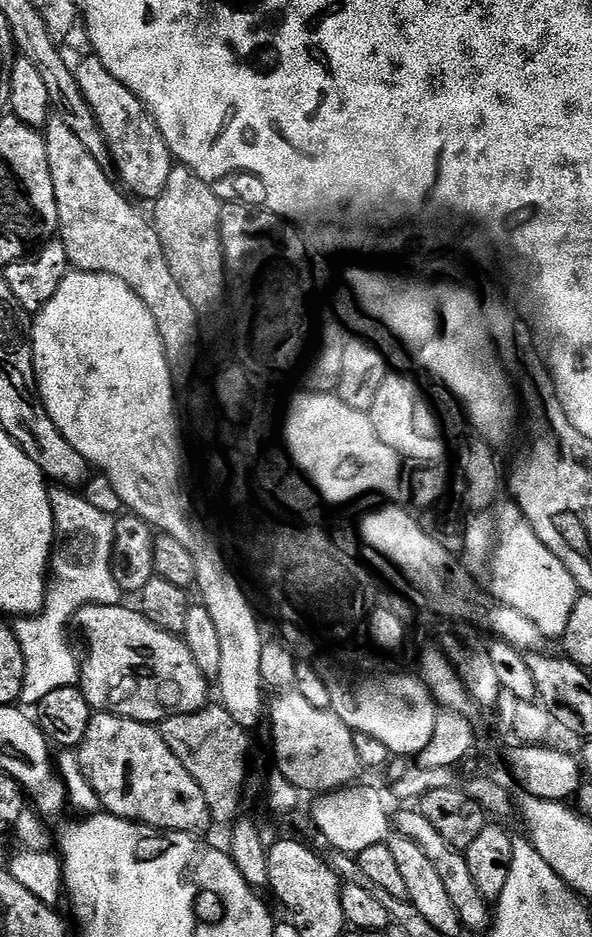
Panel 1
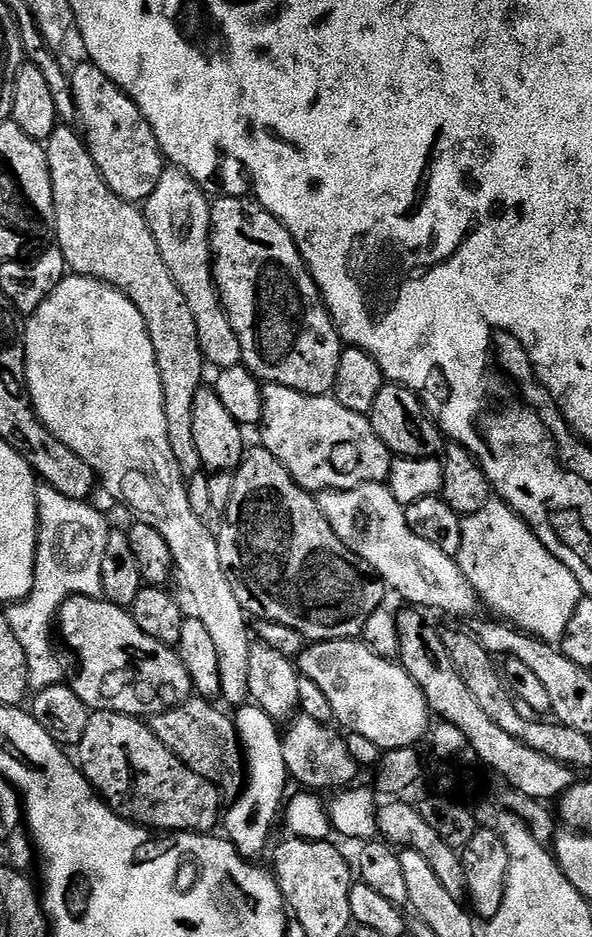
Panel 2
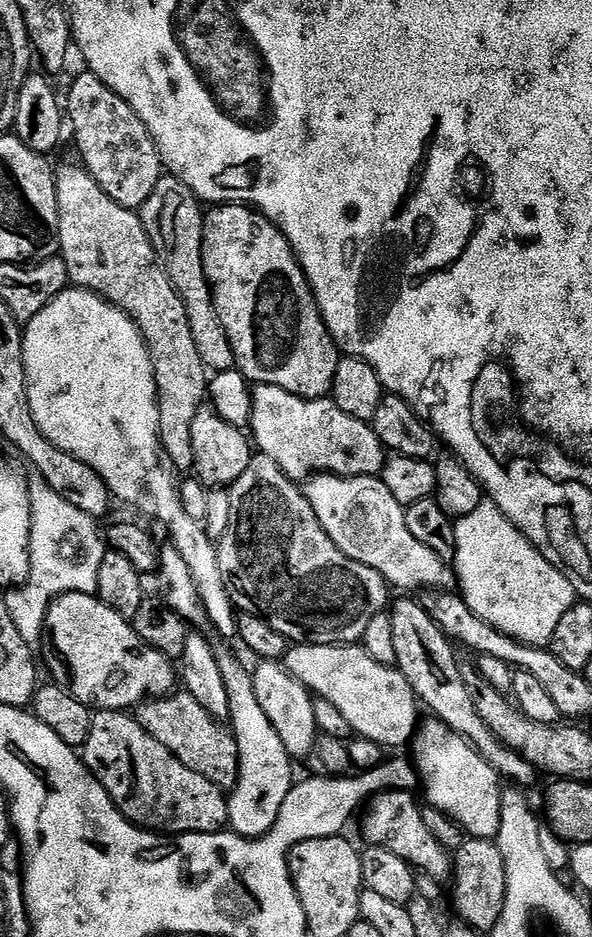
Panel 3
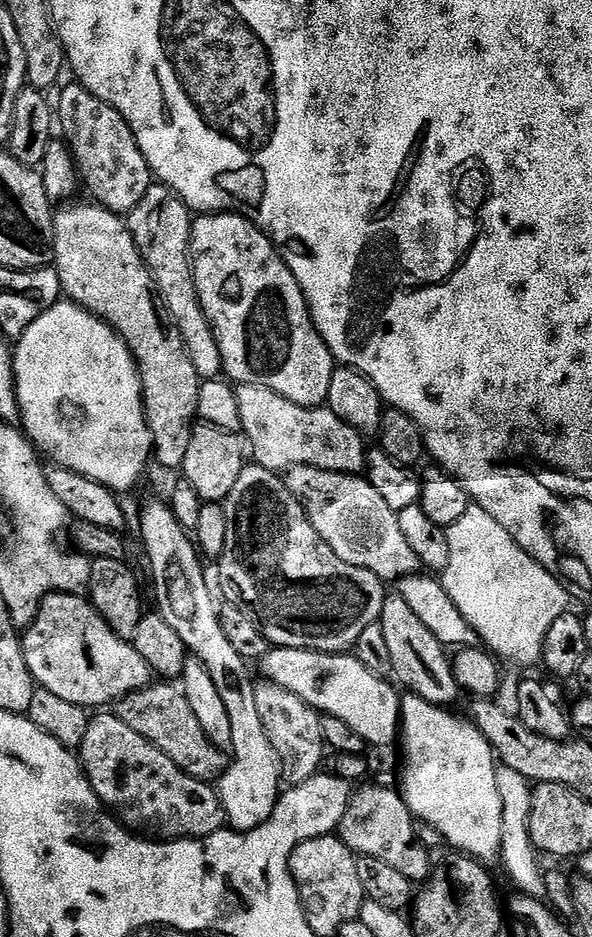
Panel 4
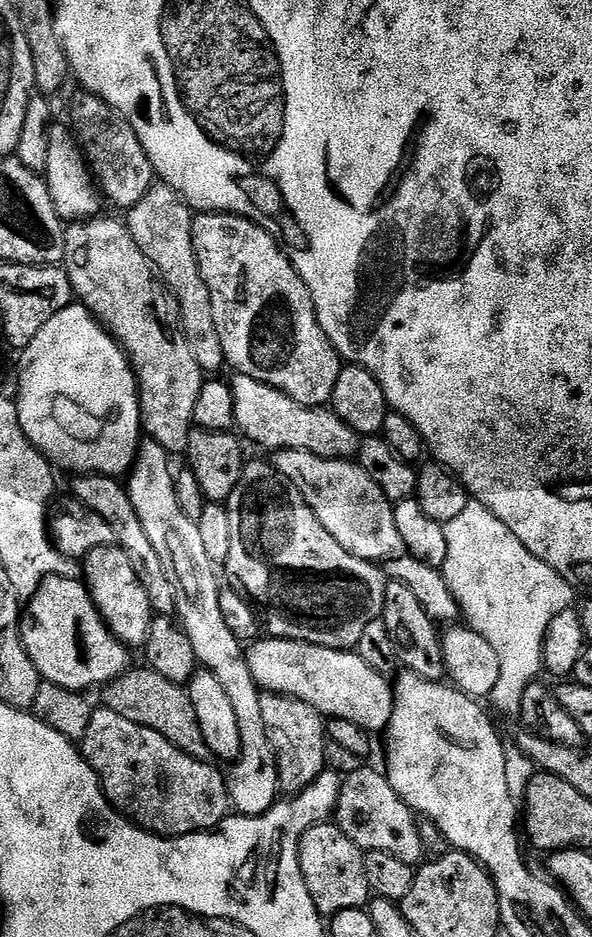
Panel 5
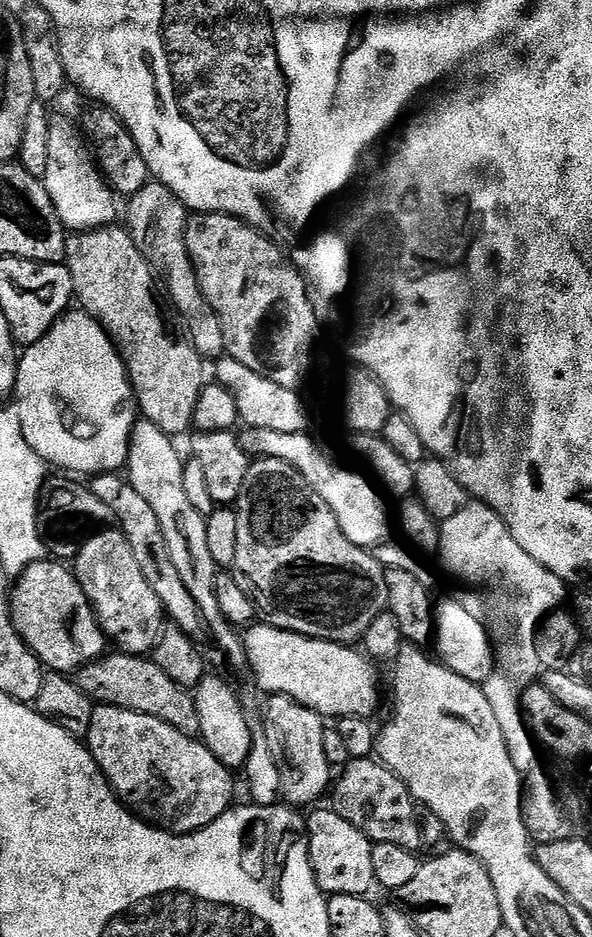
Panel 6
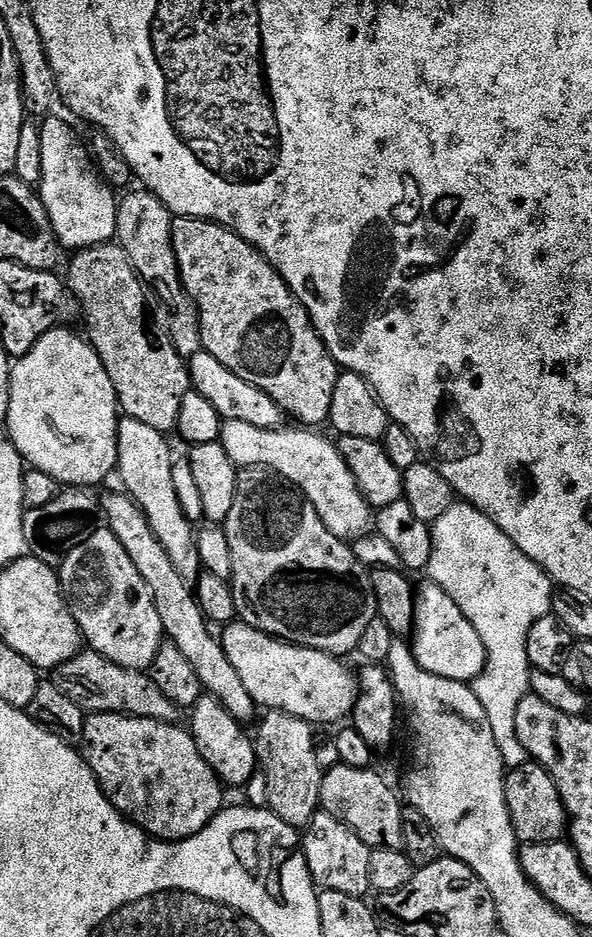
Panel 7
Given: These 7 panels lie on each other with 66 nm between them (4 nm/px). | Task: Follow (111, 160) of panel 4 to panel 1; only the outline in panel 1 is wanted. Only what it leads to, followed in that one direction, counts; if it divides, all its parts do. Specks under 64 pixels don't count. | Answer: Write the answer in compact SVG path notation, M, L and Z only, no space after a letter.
M88 54L80 59L74 71L78 86L102 130L118 180L120 175L119 183L133 197L141 196L148 202L155 201L174 167L173 154L166 146L166 138L162 138L156 121L148 113L144 103L126 86L122 86L122 82L118 82L114 74L110 74L110 70L102 66L95 54Z

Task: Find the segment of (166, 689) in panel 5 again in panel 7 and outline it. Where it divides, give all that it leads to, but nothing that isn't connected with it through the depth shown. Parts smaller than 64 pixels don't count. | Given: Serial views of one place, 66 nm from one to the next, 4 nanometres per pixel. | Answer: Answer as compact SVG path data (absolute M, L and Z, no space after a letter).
M81 650L77 656L70 658L54 670L54 683L70 702L74 702L85 713L119 712L125 716L141 716L155 720L175 721L178 709L162 690L153 682L147 671L135 672L129 668L110 662L105 656L91 650Z

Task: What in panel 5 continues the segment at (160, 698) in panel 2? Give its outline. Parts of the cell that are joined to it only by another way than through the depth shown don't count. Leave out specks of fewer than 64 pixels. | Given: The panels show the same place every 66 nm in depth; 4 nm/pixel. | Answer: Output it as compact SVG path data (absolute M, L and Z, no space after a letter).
M48 576L27 604L20 622L20 640L47 683L84 694L87 688L106 685L129 671L129 649L108 629L92 595L79 579Z

